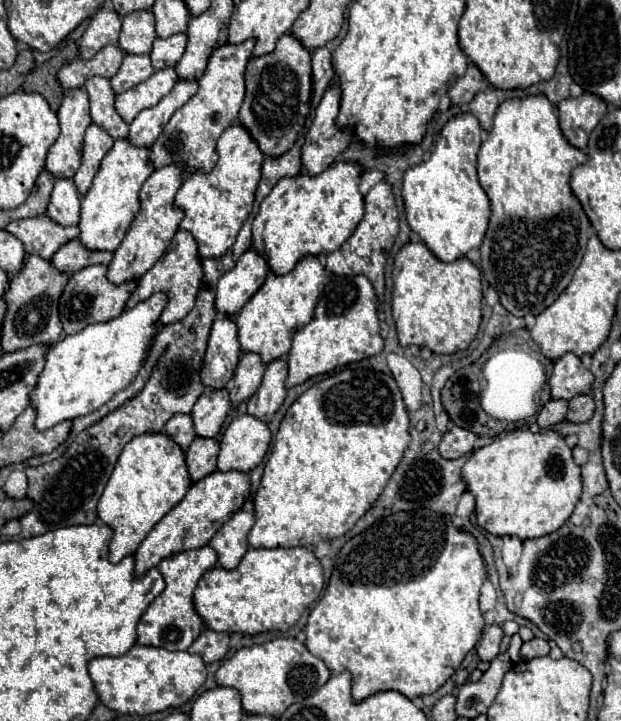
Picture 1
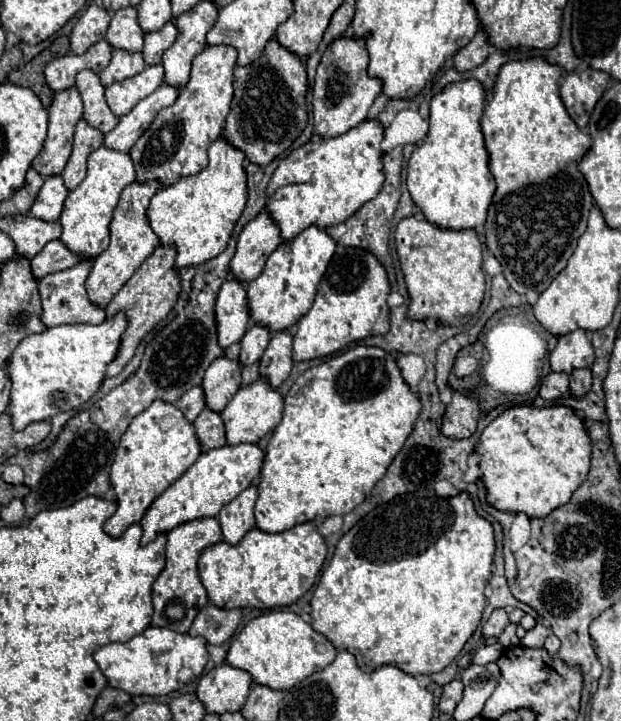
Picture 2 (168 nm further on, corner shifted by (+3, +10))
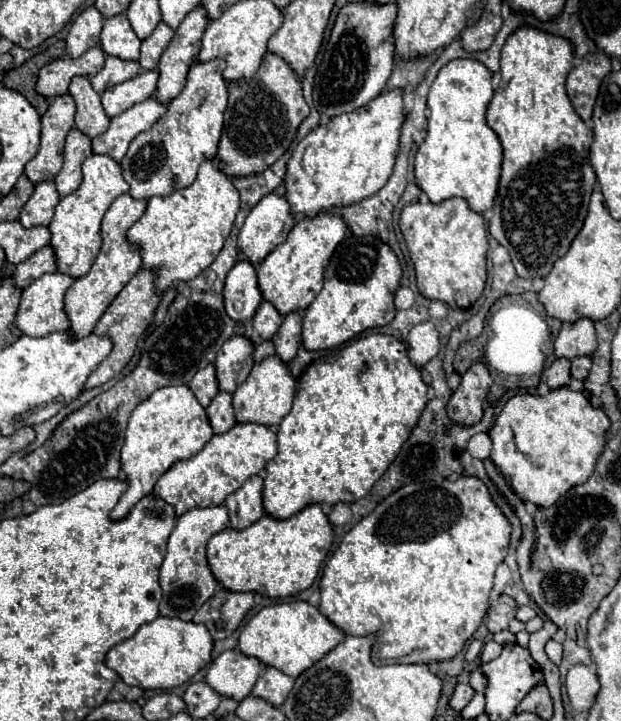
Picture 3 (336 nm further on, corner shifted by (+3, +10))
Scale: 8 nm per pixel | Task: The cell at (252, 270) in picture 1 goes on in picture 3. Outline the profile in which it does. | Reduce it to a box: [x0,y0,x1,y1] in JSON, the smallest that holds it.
[238,193,296,265]

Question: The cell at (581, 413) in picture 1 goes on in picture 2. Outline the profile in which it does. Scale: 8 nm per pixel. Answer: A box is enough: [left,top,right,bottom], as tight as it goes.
[570,369,592,397]

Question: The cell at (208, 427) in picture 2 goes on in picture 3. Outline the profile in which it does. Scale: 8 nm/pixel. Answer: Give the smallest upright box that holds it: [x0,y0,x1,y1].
[206,391,236,433]

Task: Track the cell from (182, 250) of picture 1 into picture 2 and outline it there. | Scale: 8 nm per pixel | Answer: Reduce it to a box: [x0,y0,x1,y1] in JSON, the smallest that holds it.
[106,245,180,377]

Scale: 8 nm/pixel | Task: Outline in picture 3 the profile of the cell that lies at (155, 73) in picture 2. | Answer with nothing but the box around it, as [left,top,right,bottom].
[102,69,158,117]

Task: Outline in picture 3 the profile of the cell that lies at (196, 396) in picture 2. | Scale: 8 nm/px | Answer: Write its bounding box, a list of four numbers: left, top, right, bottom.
[188,365,218,407]

